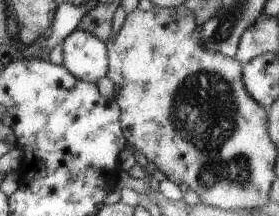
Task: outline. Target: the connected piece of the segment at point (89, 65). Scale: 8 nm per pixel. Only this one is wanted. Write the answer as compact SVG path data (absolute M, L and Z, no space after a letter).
M81 30L71 32L63 41L63 67L78 80L95 83L108 68L106 43Z

